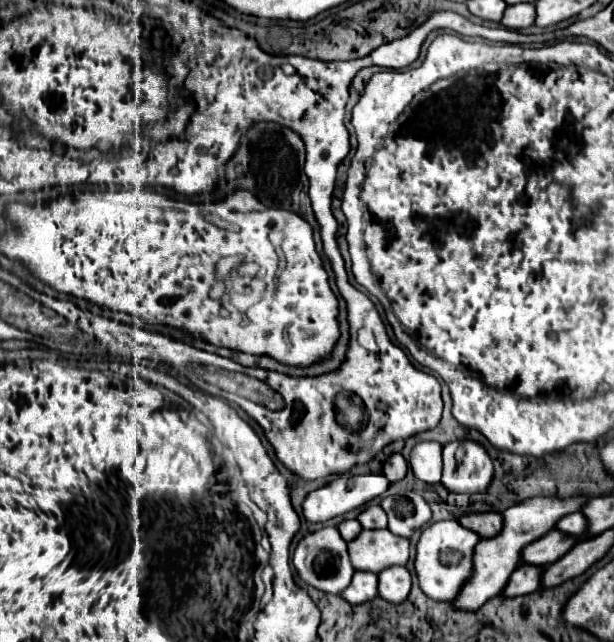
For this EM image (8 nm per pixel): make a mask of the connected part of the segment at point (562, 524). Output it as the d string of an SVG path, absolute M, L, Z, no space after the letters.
M575 512L575 514L567 516L567 520L559 520L557 528L559 528L559 530L563 530L563 532L571 532L573 536L583 538L583 536L587 534L589 520L587 520L587 516L585 516L583 512Z

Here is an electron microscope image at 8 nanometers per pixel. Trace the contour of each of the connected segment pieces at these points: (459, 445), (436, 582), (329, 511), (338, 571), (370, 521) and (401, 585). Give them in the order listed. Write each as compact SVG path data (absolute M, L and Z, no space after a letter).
M457 440L443 448L443 486L449 492L481 494L493 482L495 468L489 452L475 440Z
M443 520L425 528L415 556L415 570L423 592L433 600L455 600L473 574L473 550L479 540L477 532L461 526L457 520Z
M341 474L329 484L307 494L303 514L309 522L327 522L381 496L389 486L383 474Z
M325 526L317 532L307 534L295 548L293 564L295 564L301 580L305 580L307 584L311 584L323 592L331 592L331 594L341 594L355 574L355 568L349 558L347 542L343 540L343 536L339 534L339 530L335 526Z
M369 506L359 516L363 528L387 528L387 514L381 506Z
M391 566L379 572L379 596L387 602L399 604L409 596L411 572L405 566Z

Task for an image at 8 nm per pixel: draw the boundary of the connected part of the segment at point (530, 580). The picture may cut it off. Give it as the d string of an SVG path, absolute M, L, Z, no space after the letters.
M521 564L513 574L511 580L507 582L507 588L503 590L505 596L523 596L523 594L531 594L537 592L541 588L541 578L543 578L543 570L541 566L535 564Z

